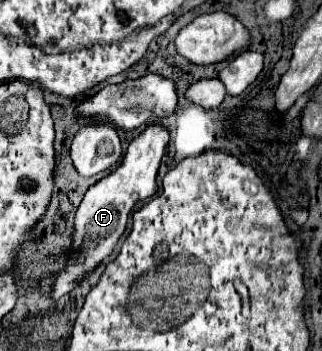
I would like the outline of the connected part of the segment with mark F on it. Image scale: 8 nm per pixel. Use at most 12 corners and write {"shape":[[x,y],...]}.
{"shape":[[146,125],[76,211],[74,259],[52,299],[112,253],[156,193],[170,131]]}

